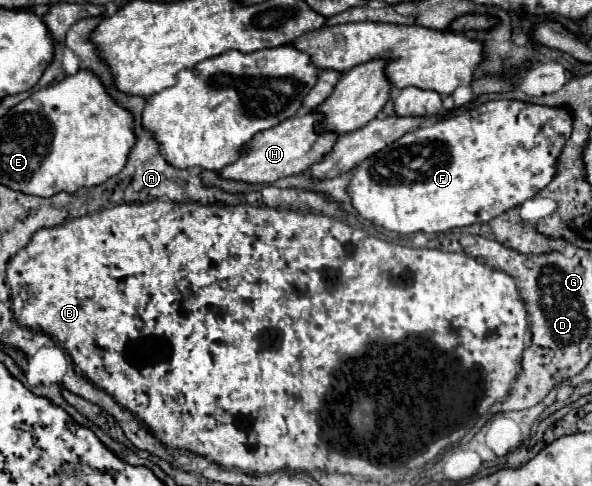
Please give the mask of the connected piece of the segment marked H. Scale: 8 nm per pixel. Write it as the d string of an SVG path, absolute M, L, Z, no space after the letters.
M306 113L300 117L296 115L292 119L282 121L280 125L276 125L272 129L260 131L258 135L252 137L252 141L248 141L240 149L240 157L234 163L230 163L218 171L218 177L232 179L232 181L244 181L250 185L256 185L256 183L270 185L270 183L278 181L280 177L304 173L304 169L308 169L308 165L312 165L312 161L316 161L316 157L324 157L324 153L328 153L328 149L332 149L334 141L338 139L338 135L334 135L334 133L318 135L314 131L314 121L318 121L318 119L320 119L318 113Z

